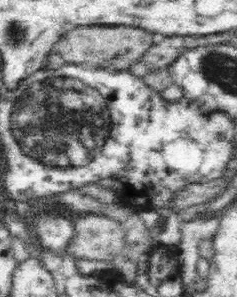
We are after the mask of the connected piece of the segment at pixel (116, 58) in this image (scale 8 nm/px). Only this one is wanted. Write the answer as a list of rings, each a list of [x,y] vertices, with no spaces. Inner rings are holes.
[[[83,25],[63,35],[52,47],[52,52],[61,55],[69,63],[95,63],[96,68],[112,70],[129,70],[129,67],[141,58],[154,43],[158,42],[155,33],[141,27],[129,25]]]

